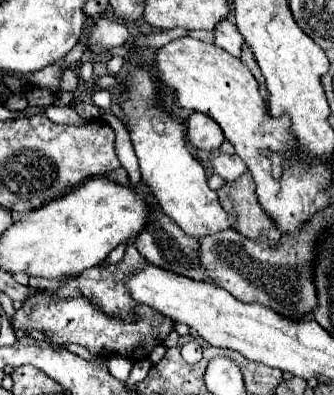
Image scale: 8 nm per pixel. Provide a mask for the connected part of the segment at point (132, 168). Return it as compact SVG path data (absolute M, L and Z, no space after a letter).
M104 113L104 121L114 127L114 133L116 133L116 155L118 155L122 167L128 171L130 183L132 183L132 185L140 185L138 159L136 159L136 155L134 155L134 147L132 147L132 143L130 143L130 133L128 133L128 129L126 129L124 123L122 123L116 115L112 115L112 113Z

